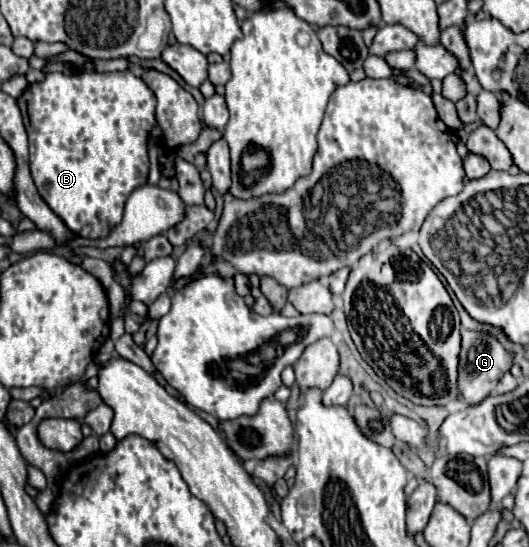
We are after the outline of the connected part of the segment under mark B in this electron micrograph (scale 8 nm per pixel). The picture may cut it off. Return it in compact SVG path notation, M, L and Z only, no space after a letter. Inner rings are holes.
M51 72L43 82L31 84L17 102L29 134L29 164L39 194L77 236L89 240L107 238L123 218L127 196L147 182L147 136L155 126L155 94L129 72L83 72L81 76Z

